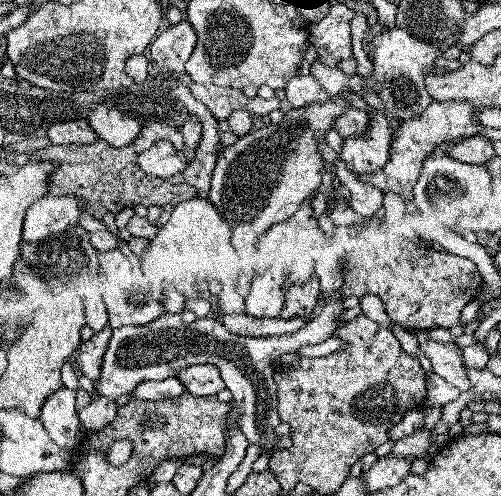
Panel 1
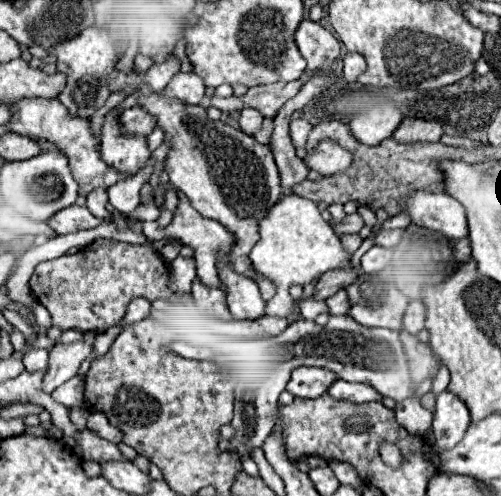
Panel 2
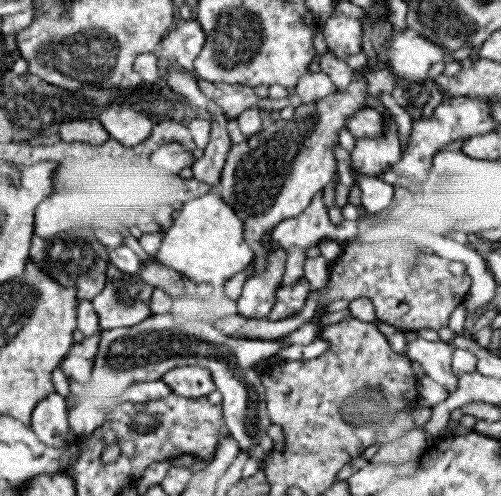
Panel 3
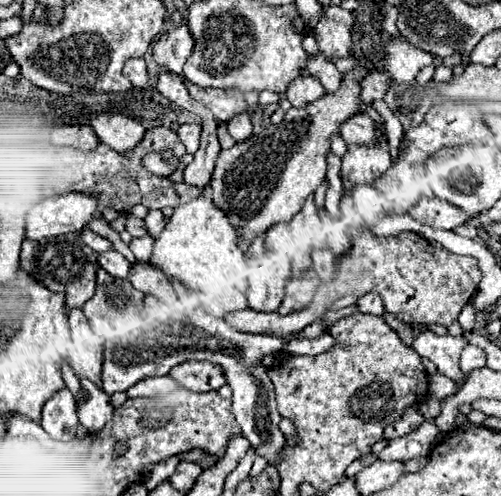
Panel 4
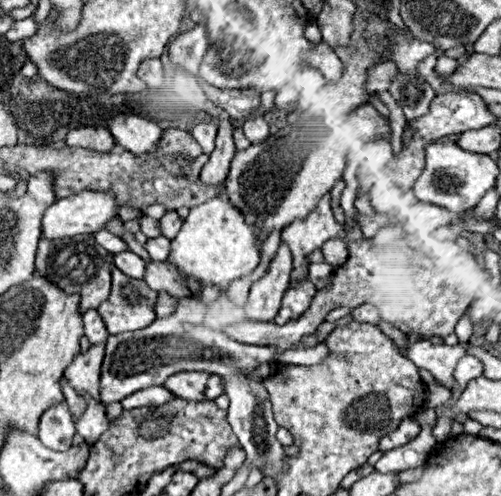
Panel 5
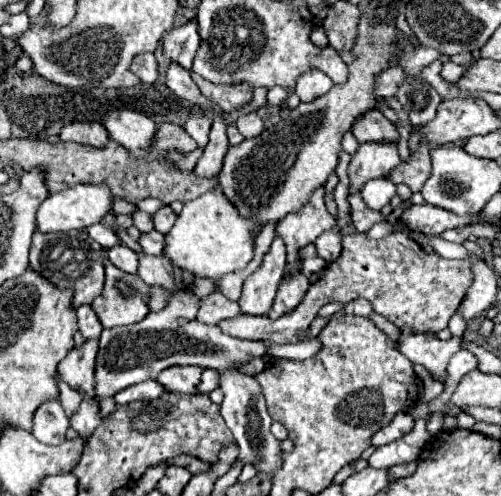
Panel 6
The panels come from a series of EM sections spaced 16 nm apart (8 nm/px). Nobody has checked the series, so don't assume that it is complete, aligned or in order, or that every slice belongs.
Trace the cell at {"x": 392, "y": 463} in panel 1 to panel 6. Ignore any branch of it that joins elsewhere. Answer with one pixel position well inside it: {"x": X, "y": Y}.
{"x": 356, "y": 488}

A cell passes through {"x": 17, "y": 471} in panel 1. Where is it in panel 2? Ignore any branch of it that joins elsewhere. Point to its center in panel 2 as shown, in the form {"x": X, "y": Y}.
{"x": 484, "y": 453}

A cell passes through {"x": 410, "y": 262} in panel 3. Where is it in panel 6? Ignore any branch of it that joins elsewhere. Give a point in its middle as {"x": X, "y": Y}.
{"x": 420, "y": 292}

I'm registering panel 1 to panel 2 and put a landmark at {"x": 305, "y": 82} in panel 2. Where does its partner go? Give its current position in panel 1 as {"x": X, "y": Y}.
{"x": 185, "y": 84}

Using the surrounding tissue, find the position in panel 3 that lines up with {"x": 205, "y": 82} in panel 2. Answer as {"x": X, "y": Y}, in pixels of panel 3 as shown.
{"x": 295, "y": 82}

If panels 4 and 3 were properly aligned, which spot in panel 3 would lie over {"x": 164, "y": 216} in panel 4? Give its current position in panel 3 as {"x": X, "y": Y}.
{"x": 174, "y": 211}

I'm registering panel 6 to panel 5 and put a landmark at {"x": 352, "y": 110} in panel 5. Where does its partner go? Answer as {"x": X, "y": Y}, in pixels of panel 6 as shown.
{"x": 360, "y": 113}

